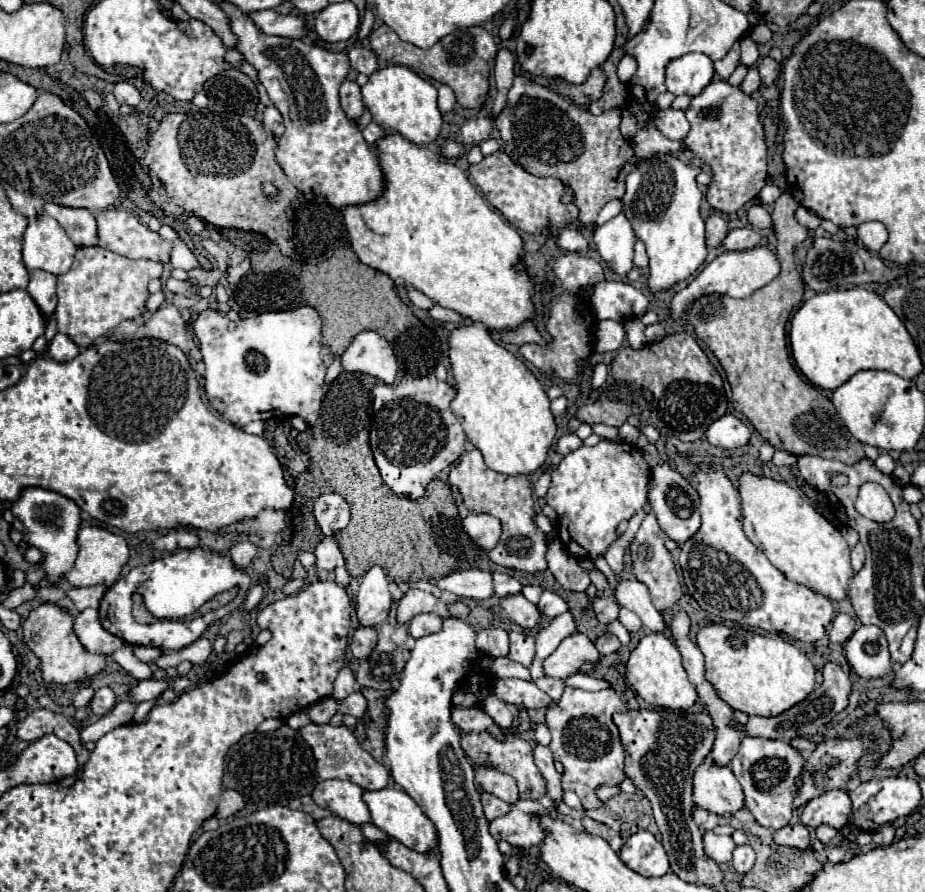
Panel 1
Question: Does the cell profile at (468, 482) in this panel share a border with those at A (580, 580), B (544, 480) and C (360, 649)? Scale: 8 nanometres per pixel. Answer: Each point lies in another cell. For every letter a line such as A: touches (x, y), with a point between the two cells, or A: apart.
A: touches (545, 554)
B: touches (533, 490)
C: apart

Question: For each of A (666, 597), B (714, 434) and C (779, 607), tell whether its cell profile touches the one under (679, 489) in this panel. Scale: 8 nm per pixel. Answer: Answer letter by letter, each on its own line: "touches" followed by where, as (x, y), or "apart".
A: touches (658, 524)
B: apart
C: touches (699, 514)

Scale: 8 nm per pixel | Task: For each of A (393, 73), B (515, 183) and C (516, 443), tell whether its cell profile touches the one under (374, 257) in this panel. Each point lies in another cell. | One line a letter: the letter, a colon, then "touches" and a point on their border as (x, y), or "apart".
A: touches (407, 139)
B: touches (489, 203)
C: touches (482, 323)

